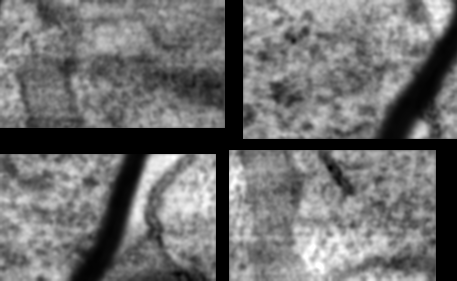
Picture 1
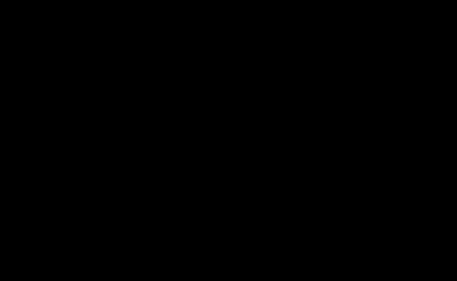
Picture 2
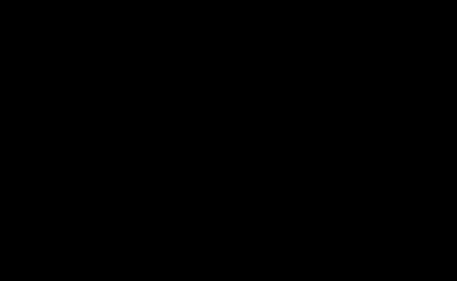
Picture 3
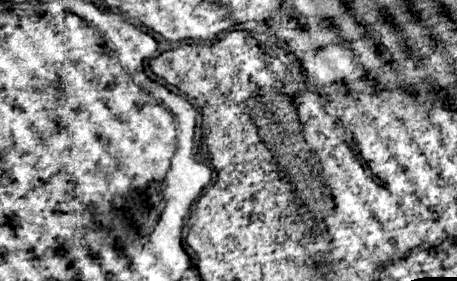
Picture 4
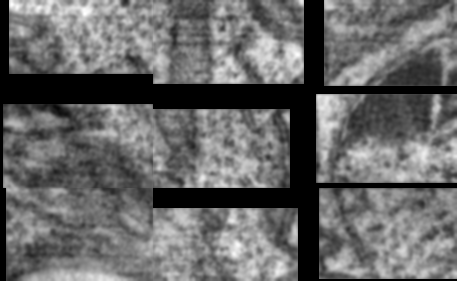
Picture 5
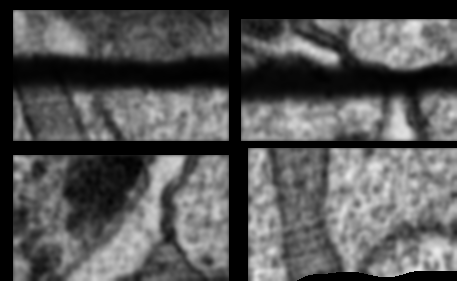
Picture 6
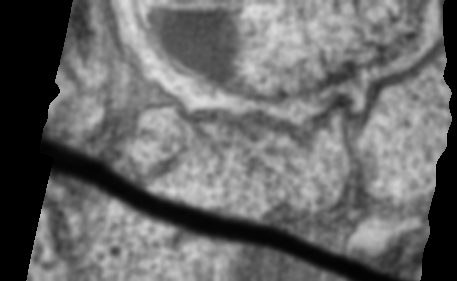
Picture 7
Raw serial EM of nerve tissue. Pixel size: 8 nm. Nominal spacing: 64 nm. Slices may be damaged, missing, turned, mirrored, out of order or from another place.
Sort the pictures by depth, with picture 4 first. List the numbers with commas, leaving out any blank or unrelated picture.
4, 1, 6, 7, 5

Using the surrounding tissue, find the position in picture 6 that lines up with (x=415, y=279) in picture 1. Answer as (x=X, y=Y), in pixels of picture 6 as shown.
(x=442, y=239)

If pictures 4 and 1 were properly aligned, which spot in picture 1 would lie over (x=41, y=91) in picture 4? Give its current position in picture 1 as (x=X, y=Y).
(x=344, y=41)

